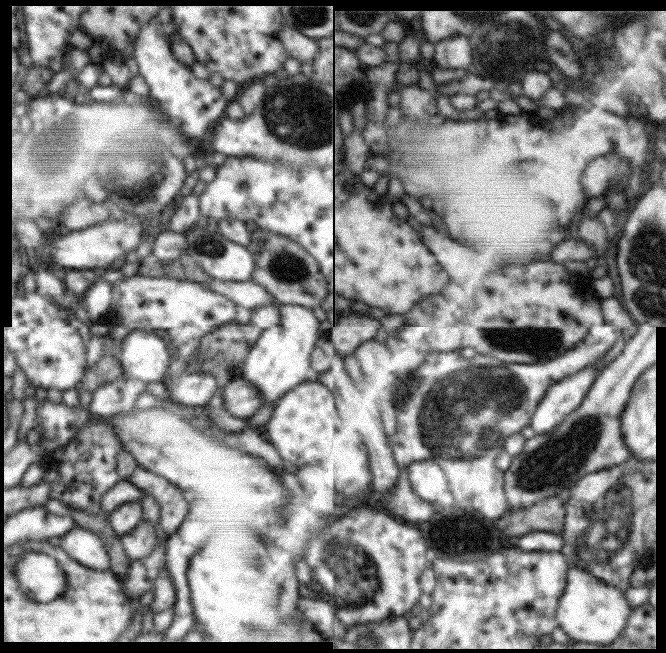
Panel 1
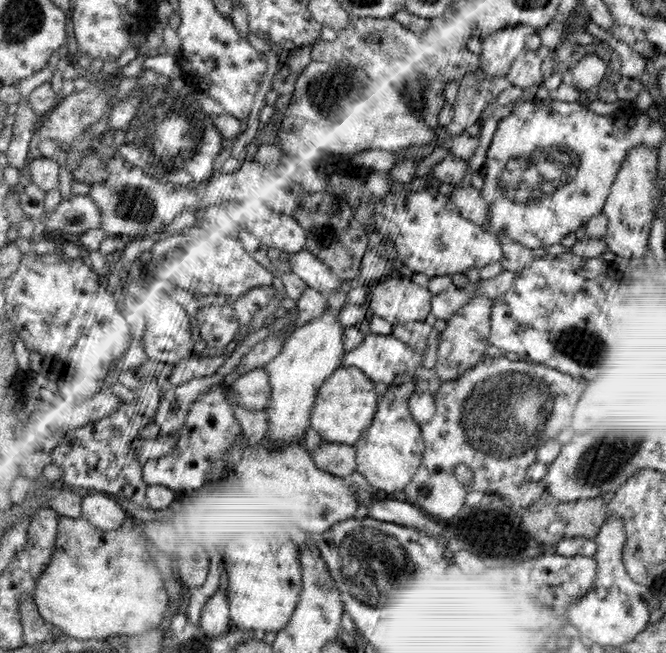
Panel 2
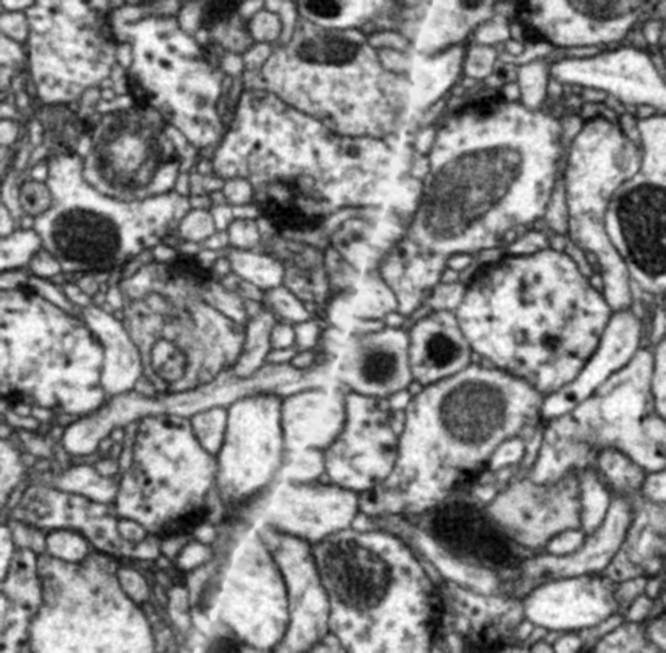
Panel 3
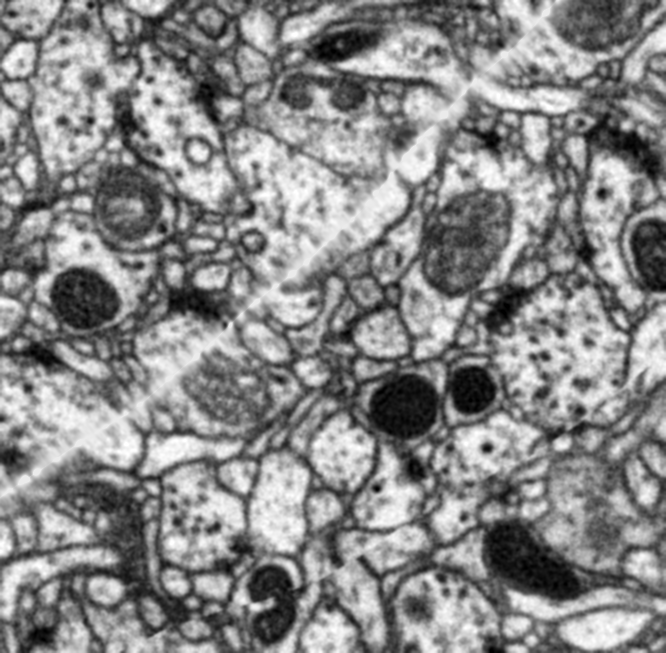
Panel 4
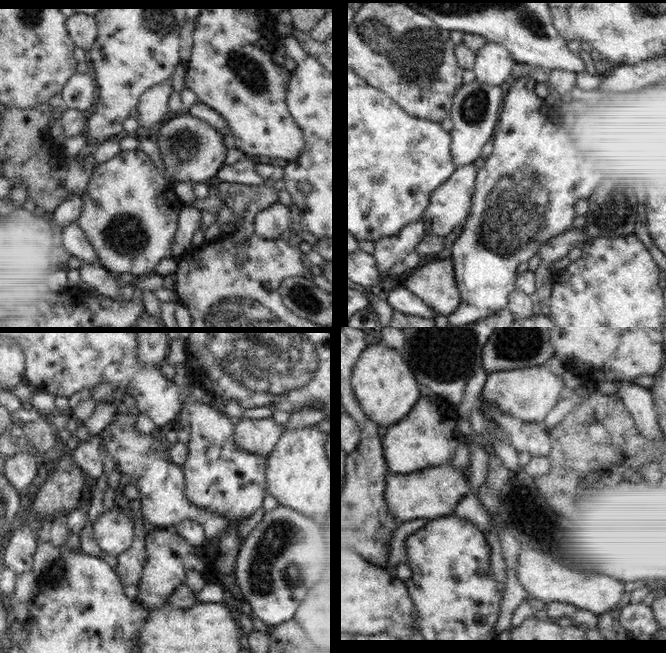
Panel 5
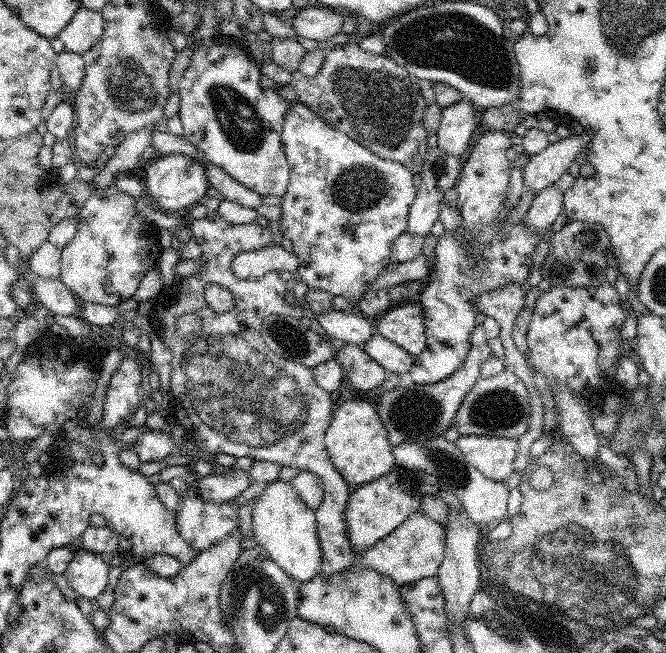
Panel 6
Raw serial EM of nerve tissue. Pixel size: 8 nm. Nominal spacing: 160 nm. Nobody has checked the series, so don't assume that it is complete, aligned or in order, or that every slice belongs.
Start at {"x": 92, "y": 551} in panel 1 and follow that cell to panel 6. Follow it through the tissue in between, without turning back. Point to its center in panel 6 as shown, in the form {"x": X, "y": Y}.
{"x": 89, "y": 573}

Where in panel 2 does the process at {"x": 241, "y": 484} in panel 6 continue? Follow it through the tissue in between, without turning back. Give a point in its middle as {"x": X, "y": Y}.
{"x": 253, "y": 391}

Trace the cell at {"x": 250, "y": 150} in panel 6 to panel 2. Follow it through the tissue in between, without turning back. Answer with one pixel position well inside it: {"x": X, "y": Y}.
{"x": 213, "y": 58}

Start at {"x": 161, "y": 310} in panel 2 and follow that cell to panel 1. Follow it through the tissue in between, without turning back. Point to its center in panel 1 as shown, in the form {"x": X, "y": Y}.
{"x": 144, "y": 356}

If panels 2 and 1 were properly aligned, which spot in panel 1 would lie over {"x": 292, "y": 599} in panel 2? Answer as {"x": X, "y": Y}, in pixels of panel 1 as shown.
{"x": 277, "y": 600}

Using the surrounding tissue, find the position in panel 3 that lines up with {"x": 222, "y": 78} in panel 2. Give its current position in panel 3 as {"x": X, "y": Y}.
{"x": 174, "y": 102}

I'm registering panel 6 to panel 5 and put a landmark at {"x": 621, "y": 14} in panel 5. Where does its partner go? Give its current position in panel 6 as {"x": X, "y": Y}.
{"x": 591, "y": 68}

